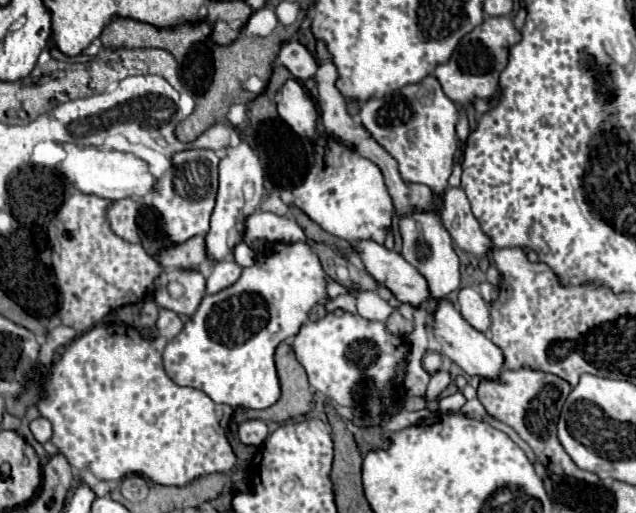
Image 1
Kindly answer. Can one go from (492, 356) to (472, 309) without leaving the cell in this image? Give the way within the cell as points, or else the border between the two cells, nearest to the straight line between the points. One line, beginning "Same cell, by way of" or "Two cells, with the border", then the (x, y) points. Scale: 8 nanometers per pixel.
Two cells, with the border (457, 306), (463, 314), (465, 321), (471, 327), (478, 329), (481, 333), (489, 333)

